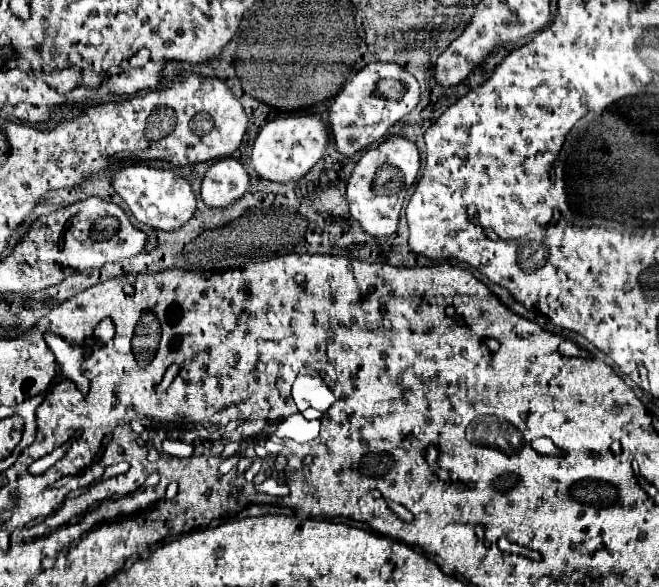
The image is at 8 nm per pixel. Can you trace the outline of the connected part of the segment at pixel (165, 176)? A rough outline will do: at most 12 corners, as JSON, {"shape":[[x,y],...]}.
{"shape":[[134,163],[112,187],[134,217],[164,231],[196,211],[190,183],[172,169]]}

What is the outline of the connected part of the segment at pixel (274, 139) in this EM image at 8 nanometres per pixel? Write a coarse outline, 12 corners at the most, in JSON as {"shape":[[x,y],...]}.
{"shape":[[318,113],[274,119],[250,159],[256,173],[298,181],[330,141]]}

